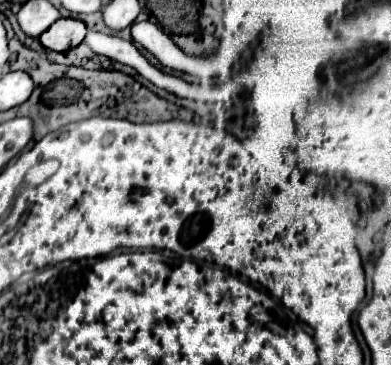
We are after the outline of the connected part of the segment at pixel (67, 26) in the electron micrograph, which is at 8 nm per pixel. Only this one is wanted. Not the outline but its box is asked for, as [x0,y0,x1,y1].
[40,18,86,52]

